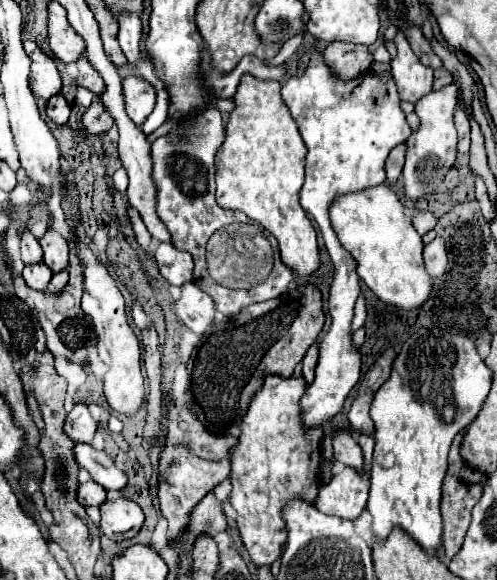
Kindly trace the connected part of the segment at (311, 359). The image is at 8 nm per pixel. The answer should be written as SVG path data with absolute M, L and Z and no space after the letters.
M313 344L313 346L307 350L307 354L305 354L303 362L301 362L301 366L303 366L303 378L305 378L307 386L311 386L311 382L313 382L315 364L317 364L317 344Z

